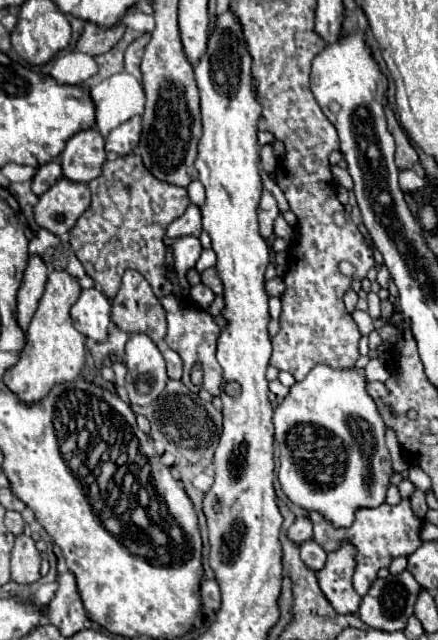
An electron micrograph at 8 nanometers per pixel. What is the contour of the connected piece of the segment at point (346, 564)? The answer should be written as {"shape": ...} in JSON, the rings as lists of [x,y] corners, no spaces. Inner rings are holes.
{"shape":[[[345,543],[339,551],[327,555],[327,563],[321,571],[317,571],[317,581],[331,603],[331,607],[345,615],[345,613],[357,613],[361,597],[355,593],[351,577],[355,569],[355,547],[351,543]]]}

